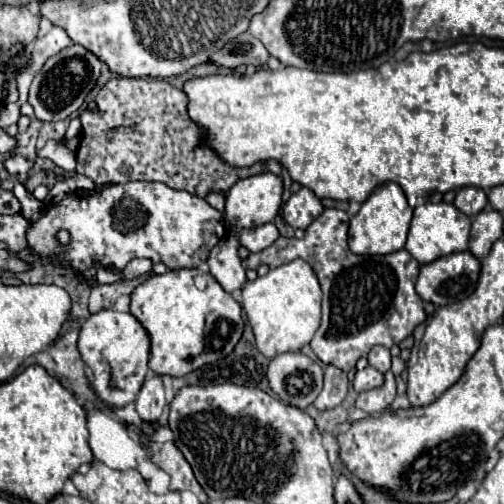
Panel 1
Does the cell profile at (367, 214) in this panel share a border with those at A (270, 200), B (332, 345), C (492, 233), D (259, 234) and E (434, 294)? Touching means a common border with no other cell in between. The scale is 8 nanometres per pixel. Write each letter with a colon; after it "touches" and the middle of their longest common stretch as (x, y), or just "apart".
A: apart
B: touches (363, 254)
C: apart
D: apart
E: apart

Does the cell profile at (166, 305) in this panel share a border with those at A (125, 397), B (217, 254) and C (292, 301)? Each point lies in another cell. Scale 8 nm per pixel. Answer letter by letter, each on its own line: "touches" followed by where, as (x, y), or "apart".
A: touches (148, 336)
B: touches (219, 282)
C: touches (240, 304)

